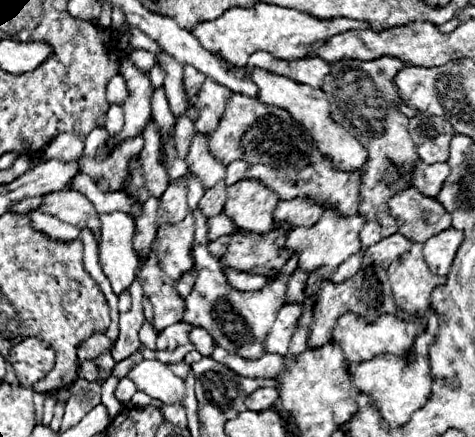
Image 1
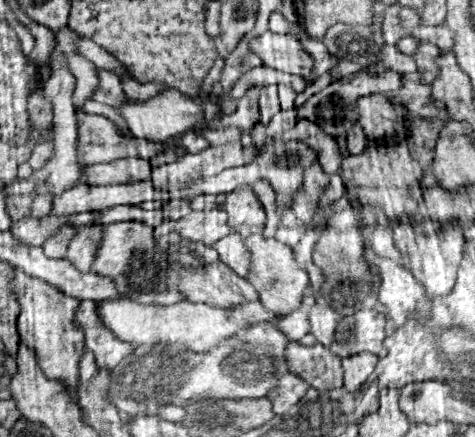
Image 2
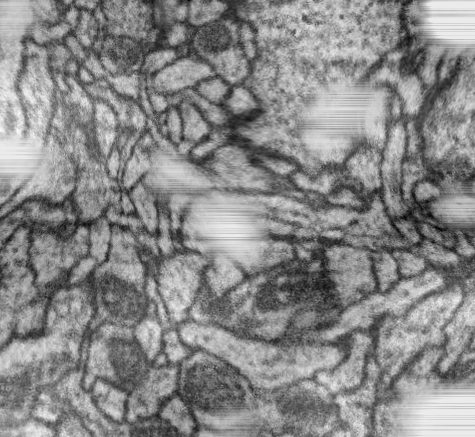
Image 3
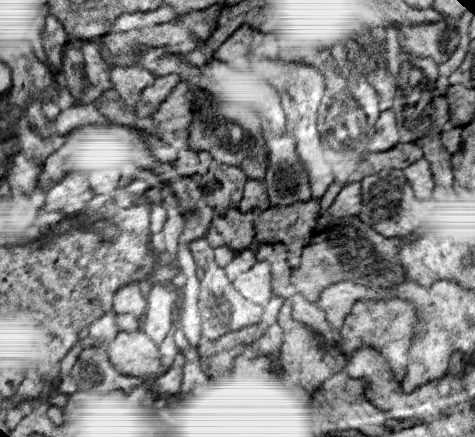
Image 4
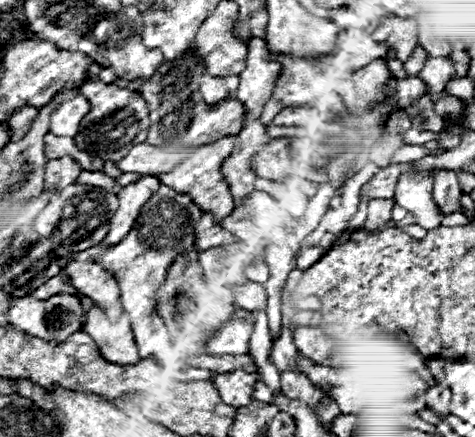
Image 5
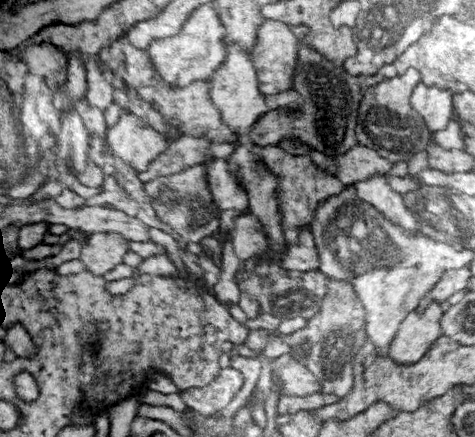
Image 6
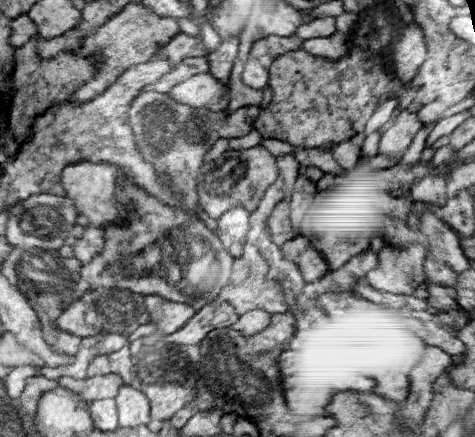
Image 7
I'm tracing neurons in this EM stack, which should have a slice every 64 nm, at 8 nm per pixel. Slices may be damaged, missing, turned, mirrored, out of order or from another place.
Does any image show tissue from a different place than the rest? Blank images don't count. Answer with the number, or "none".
none

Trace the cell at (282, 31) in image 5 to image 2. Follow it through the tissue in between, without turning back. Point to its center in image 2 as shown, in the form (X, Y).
(456, 162)

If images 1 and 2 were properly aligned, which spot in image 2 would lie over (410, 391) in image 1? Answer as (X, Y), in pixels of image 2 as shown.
(437, 277)

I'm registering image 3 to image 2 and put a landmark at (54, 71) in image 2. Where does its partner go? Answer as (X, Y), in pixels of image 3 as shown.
(408, 104)

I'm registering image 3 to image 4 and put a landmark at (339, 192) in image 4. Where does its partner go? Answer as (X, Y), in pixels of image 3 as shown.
(162, 336)

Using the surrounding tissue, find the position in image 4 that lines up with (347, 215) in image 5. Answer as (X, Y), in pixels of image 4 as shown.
(160, 278)

